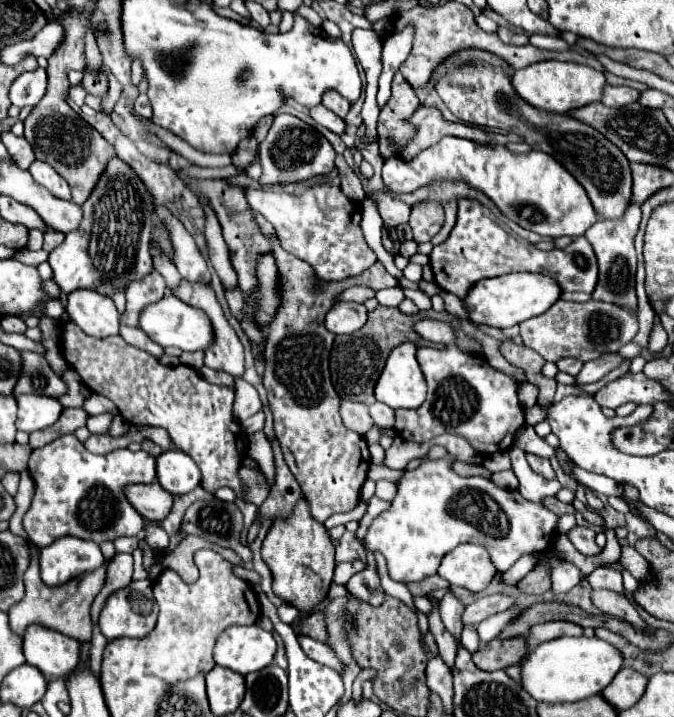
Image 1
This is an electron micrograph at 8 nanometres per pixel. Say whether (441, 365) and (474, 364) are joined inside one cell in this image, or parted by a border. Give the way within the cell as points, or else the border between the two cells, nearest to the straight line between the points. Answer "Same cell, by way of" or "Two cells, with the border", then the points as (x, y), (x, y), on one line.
Same cell, by way of (471, 361)

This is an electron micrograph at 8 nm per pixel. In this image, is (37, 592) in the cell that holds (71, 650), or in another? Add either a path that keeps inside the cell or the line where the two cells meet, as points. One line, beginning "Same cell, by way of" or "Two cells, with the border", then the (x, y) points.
Two cells, with the border (22, 636), (30, 626), (43, 626), (77, 639), (82, 644)

